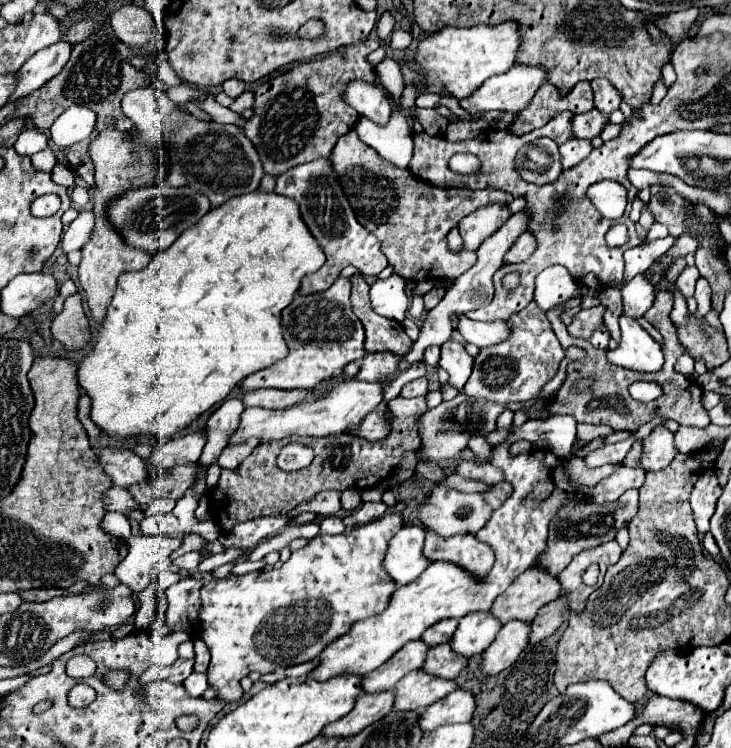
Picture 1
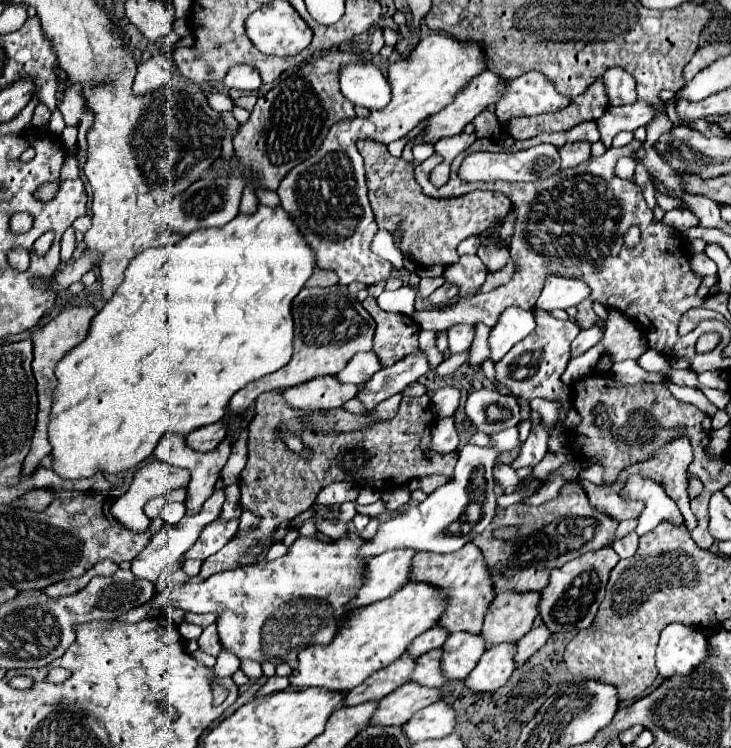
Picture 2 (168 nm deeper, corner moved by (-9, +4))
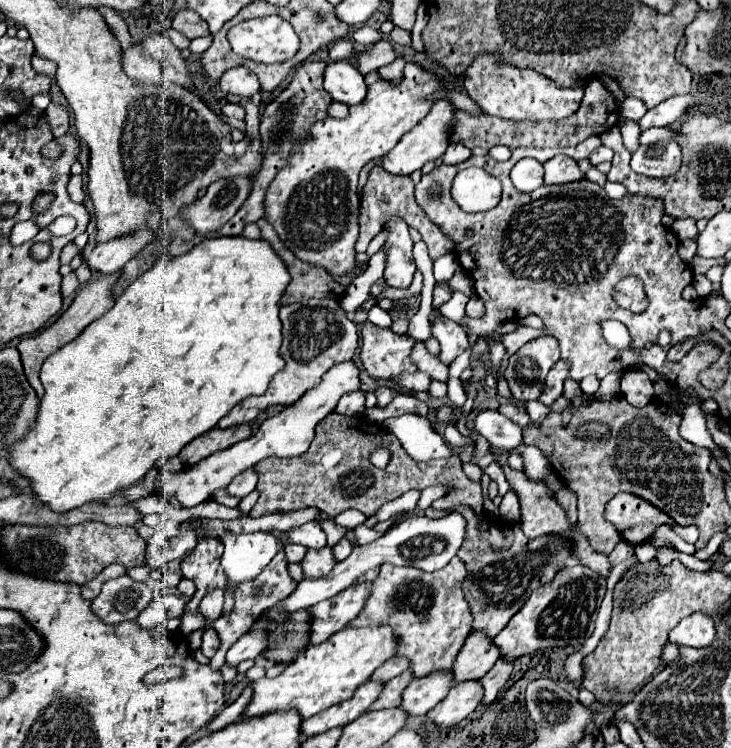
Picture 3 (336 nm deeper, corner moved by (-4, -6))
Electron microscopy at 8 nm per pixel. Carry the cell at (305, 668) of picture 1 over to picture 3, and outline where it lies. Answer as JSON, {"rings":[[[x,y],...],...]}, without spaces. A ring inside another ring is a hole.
{"rings":[[[246,687],[244,691],[242,691],[242,695],[232,703],[232,705],[228,705],[226,709],[222,709],[212,721],[210,721],[210,725],[208,725],[208,731],[216,731],[216,729],[224,729],[226,725],[230,725],[230,723],[234,723],[234,721],[238,721],[238,715],[242,715],[246,709],[244,707],[248,707],[250,703],[250,699],[252,699],[252,695],[254,695],[254,691],[252,691],[252,687]]]}

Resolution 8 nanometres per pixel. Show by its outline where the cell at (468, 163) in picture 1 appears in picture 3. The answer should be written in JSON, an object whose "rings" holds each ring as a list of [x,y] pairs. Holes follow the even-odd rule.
{"rings":[[[524,157],[512,167],[510,181],[518,191],[530,193],[530,191],[538,189],[540,185],[544,185],[544,167],[540,161]]]}

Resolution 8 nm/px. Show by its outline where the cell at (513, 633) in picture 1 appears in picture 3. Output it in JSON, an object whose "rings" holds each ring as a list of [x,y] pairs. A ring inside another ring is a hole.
{"rings":[[[478,679],[462,681],[450,689],[450,695],[442,699],[432,711],[428,711],[428,719],[438,727],[450,727],[466,719],[480,703],[482,703],[484,687]]]}

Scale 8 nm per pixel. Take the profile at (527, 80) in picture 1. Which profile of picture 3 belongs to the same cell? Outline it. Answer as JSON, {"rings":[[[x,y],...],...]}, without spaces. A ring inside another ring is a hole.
{"rings":[[[448,99],[436,101],[434,107],[430,109],[430,113],[426,115],[426,119],[422,119],[422,123],[418,123],[412,131],[408,131],[398,141],[398,145],[388,155],[384,155],[380,167],[384,167],[390,173],[396,173],[396,175],[410,175],[412,171],[422,169],[424,163],[440,159],[444,155],[444,151],[448,149],[448,145],[450,145],[450,133],[452,133],[454,113],[456,113],[456,107]]]}

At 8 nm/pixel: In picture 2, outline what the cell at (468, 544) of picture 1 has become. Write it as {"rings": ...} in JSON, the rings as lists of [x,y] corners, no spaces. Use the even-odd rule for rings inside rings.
{"rings":[[[467,543],[467,545],[463,545],[463,549],[449,553],[449,555],[415,553],[415,557],[411,559],[411,569],[409,569],[407,581],[427,583],[443,593],[443,597],[447,599],[447,609],[439,617],[437,625],[447,629],[447,633],[457,633],[457,631],[479,633],[481,625],[483,625],[483,615],[495,597],[483,555],[473,543]]]}

